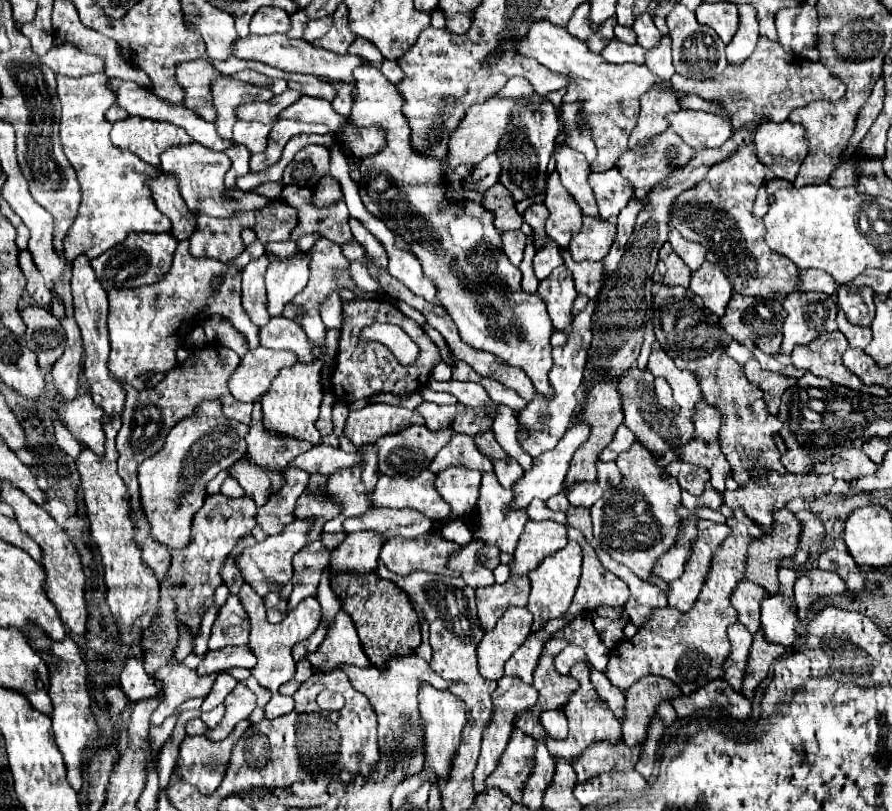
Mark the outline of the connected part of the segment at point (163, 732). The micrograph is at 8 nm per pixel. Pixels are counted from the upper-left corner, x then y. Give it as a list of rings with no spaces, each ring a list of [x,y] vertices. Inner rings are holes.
[[[172,715],[170,719],[166,719],[166,723],[162,723],[160,727],[152,727],[150,729],[150,741],[152,741],[152,749],[154,751],[160,751],[160,747],[170,739],[172,731],[174,731],[174,723],[176,723],[176,717]]]

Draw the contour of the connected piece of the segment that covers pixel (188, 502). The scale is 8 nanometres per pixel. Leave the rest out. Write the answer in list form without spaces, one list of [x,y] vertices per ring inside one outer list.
[[[208,399],[196,407],[194,415],[176,423],[168,433],[164,447],[138,467],[142,505],[152,523],[152,535],[158,543],[172,549],[182,549],[188,545],[192,515],[206,499],[206,483],[246,455],[248,431],[250,425],[234,423],[222,415],[220,401]]]

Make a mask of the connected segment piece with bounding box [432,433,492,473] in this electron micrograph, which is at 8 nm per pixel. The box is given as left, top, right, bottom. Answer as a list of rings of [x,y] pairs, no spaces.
[[[454,433],[452,441],[436,455],[436,459],[432,461],[432,473],[440,473],[450,465],[466,465],[482,473],[492,471],[492,463],[476,449],[474,441],[468,435],[460,433]]]

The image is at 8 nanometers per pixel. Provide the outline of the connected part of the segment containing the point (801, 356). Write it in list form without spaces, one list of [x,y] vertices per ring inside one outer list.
[[[834,331],[820,335],[814,343],[794,347],[790,357],[794,367],[798,369],[806,369],[818,377],[826,377],[834,385],[864,391],[864,383],[842,365],[842,349],[848,349],[848,341],[840,331]]]

